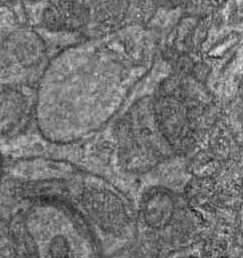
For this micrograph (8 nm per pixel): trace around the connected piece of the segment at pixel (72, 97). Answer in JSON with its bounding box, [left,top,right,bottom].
[34,23,158,143]

